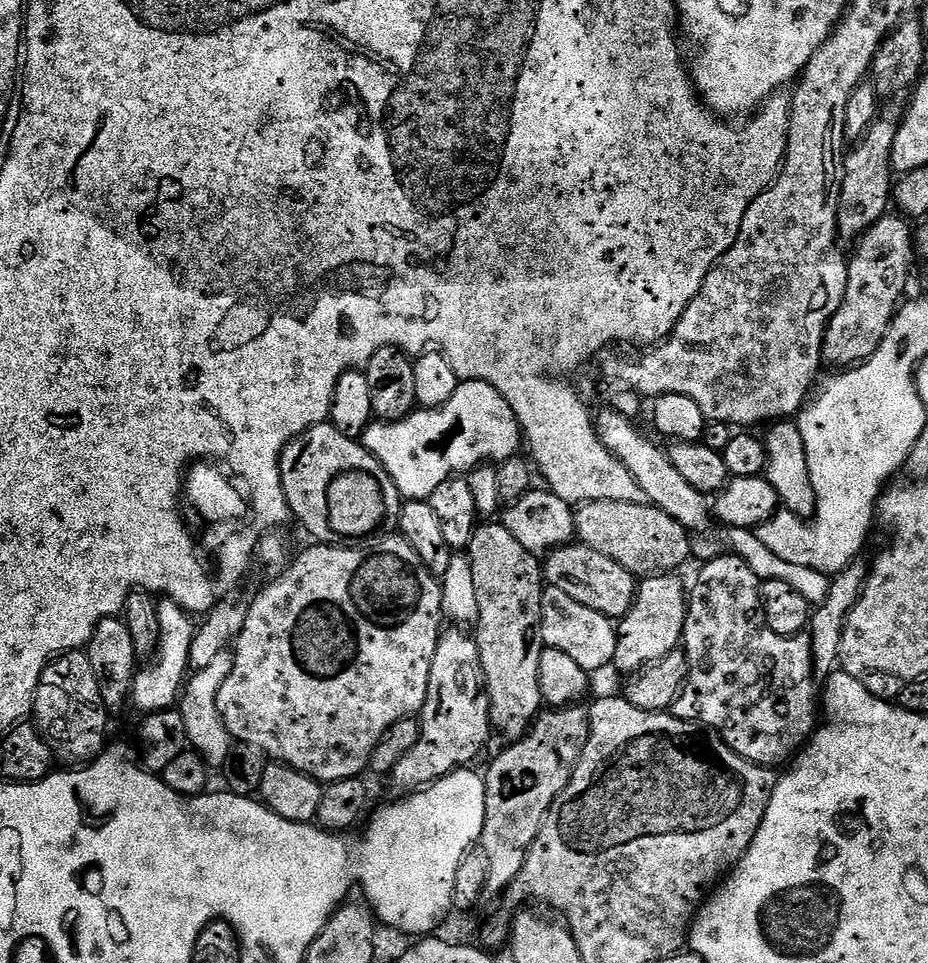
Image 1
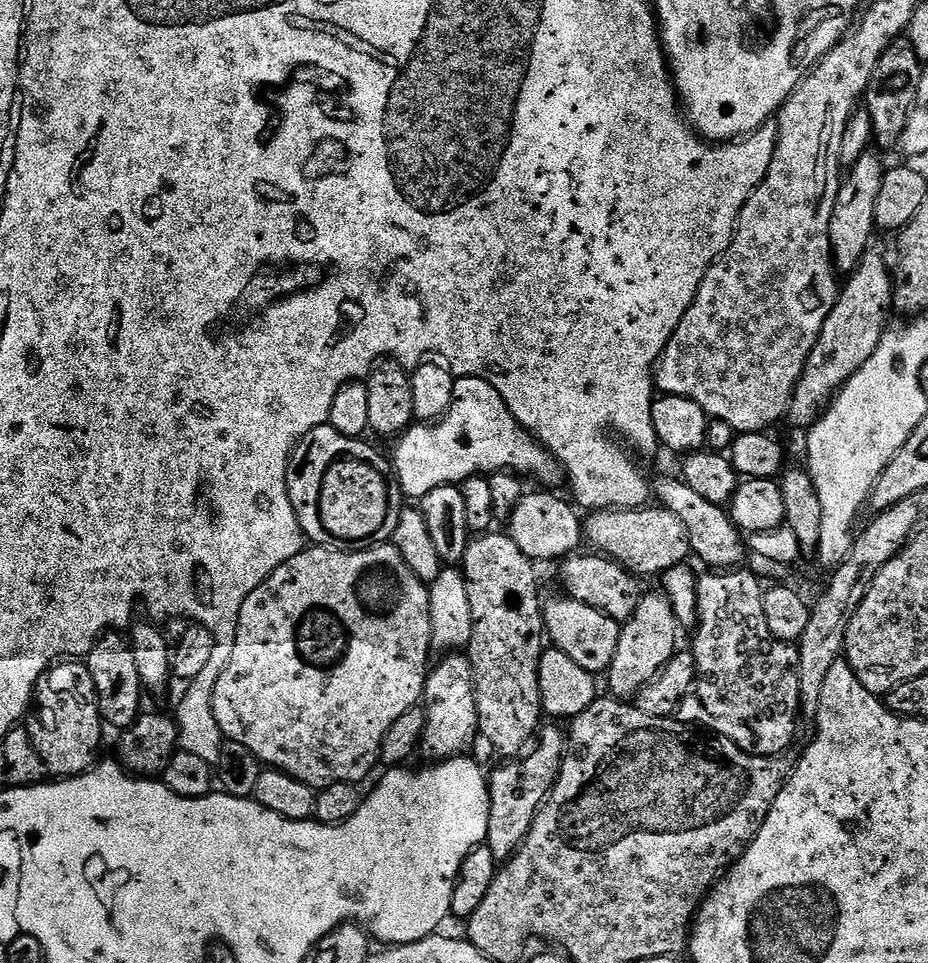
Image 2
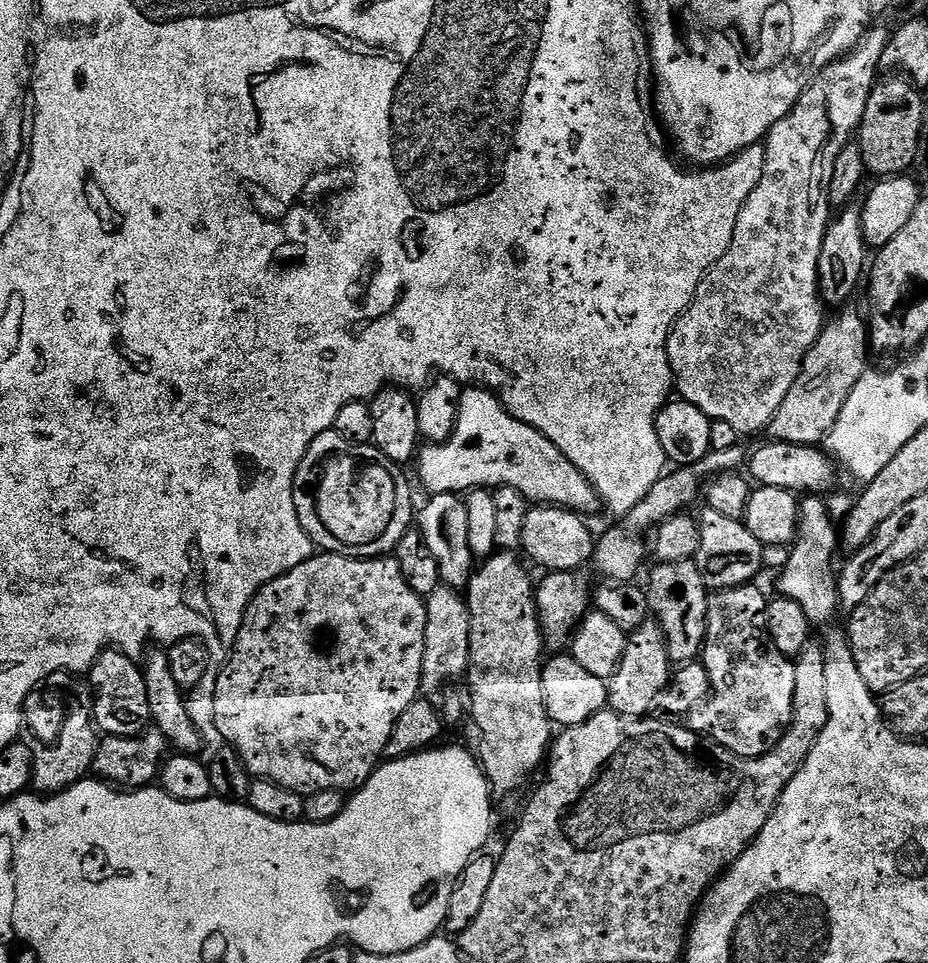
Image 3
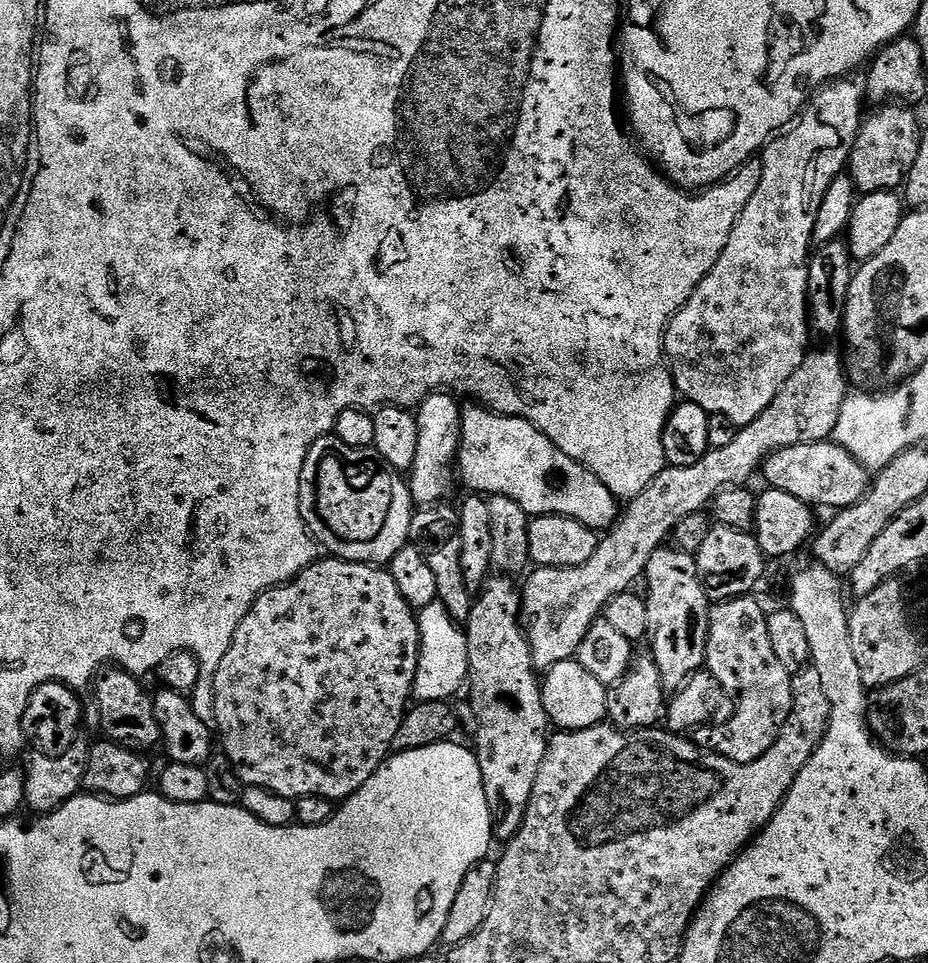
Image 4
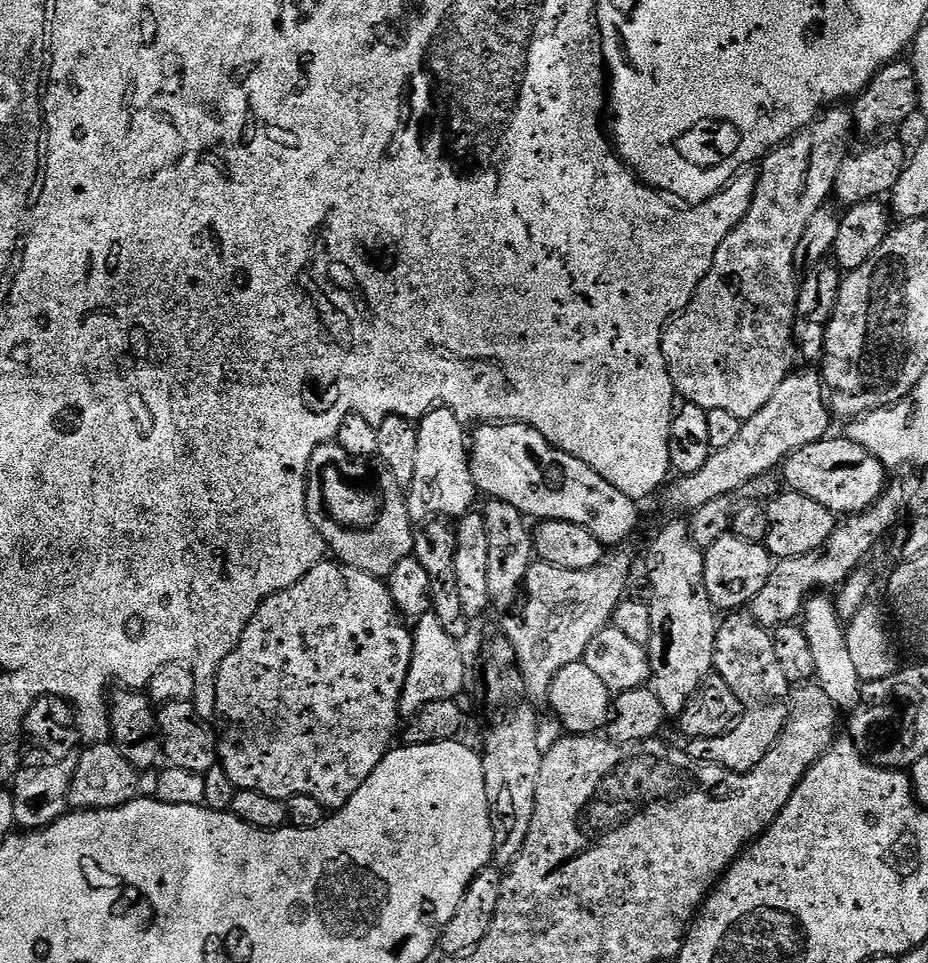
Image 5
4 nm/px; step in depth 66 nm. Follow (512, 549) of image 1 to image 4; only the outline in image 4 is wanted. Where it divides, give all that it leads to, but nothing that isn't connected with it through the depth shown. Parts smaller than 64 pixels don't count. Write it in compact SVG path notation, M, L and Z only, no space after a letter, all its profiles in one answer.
M504 574L489 579L475 597L470 618L466 621L468 633L468 679L466 696L472 699L472 712L476 715L476 744L474 751L480 769L482 782L488 795L488 805L492 815L492 826L497 841L513 840L526 818L530 798L534 794L534 782L538 778L538 766L548 753L550 721L542 702L541 677L532 657L532 647L528 633L522 623L522 592L511 584Z

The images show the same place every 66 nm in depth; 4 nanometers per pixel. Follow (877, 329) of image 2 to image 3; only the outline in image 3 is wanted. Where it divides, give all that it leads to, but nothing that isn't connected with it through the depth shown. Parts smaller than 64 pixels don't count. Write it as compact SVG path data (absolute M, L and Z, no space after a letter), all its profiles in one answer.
M844 310L833 315L836 317L833 320L831 317L825 323L814 346L806 354L806 358L802 362L802 370L798 374L798 382L794 382L794 386L790 386L790 394L786 394L786 399L782 401L778 414L766 429L767 435L773 441L811 446L823 445L828 439L830 430L834 430L834 422L838 422L838 414L842 414L842 406L846 406L846 398L850 398L850 390L854 390L854 386L858 386L864 373L869 371L868 321L861 313L859 316L856 312L848 311Z

